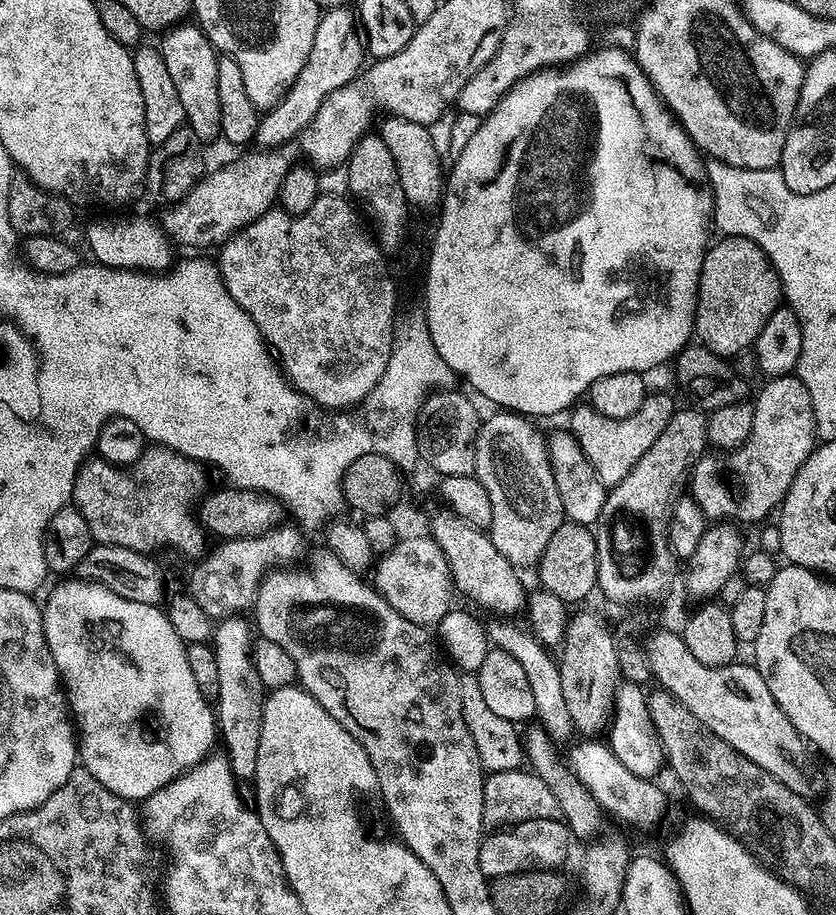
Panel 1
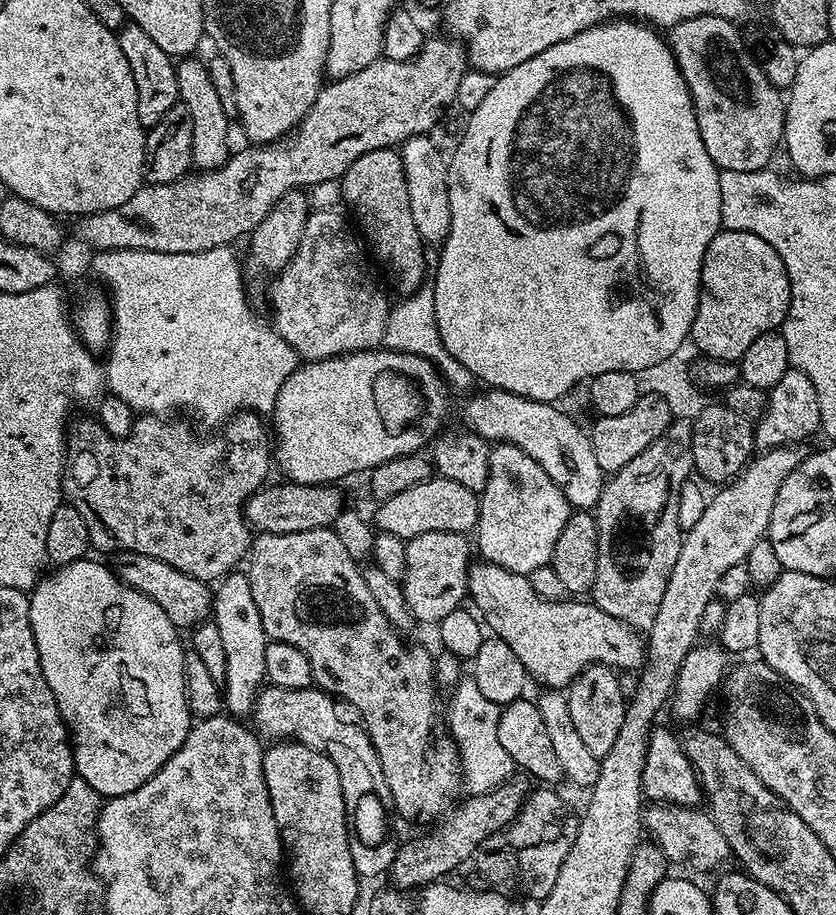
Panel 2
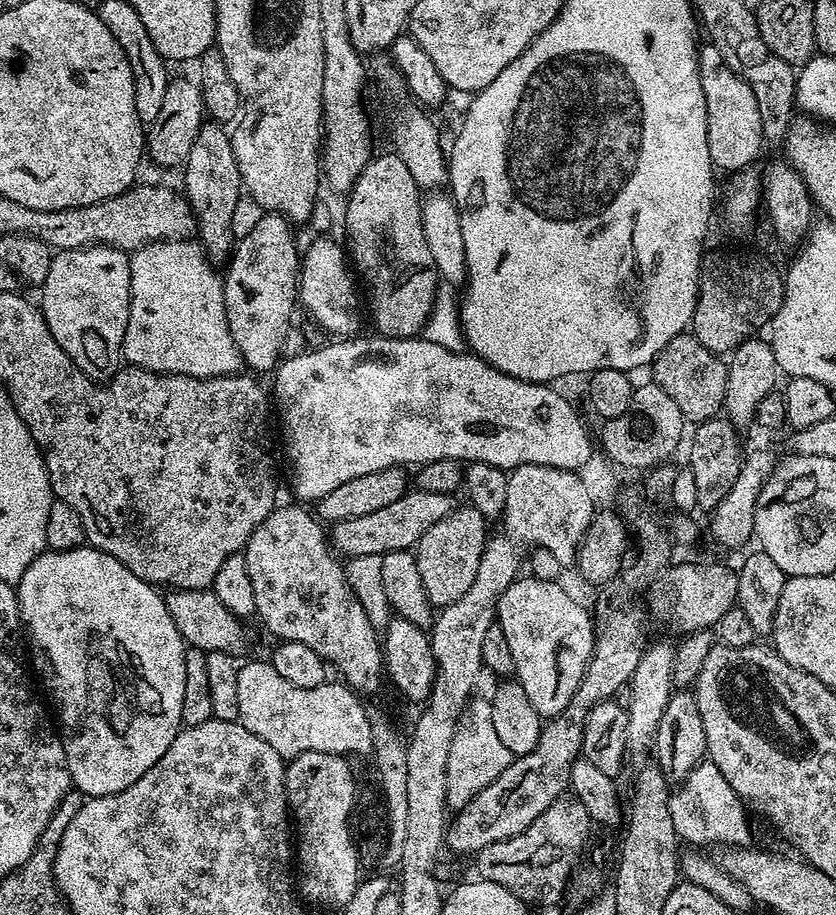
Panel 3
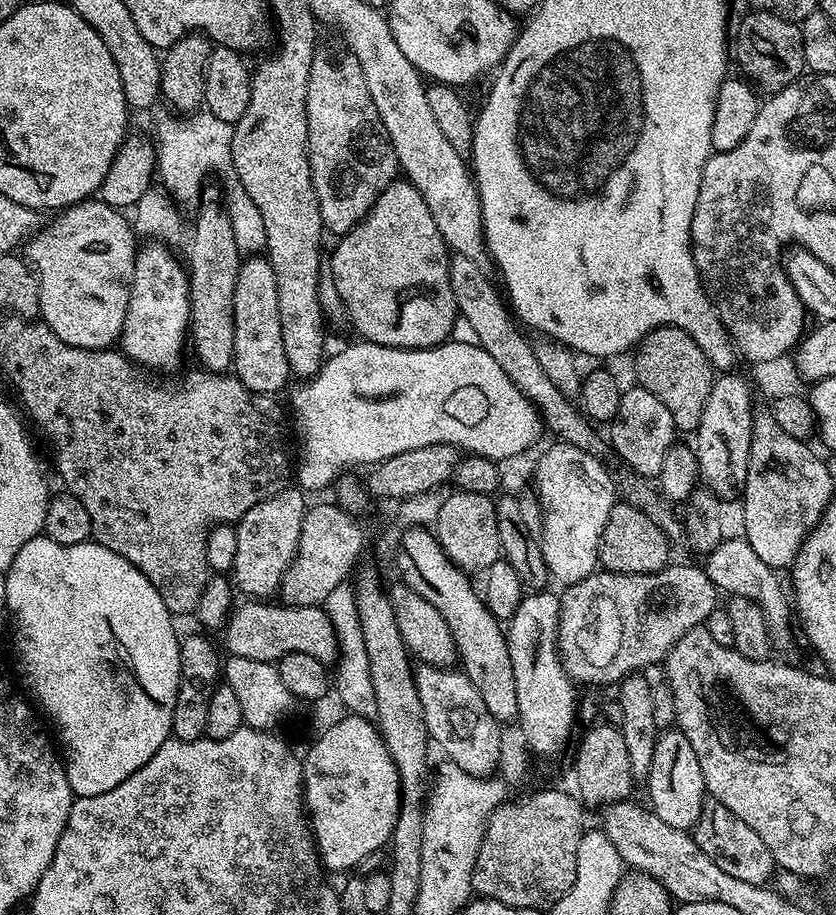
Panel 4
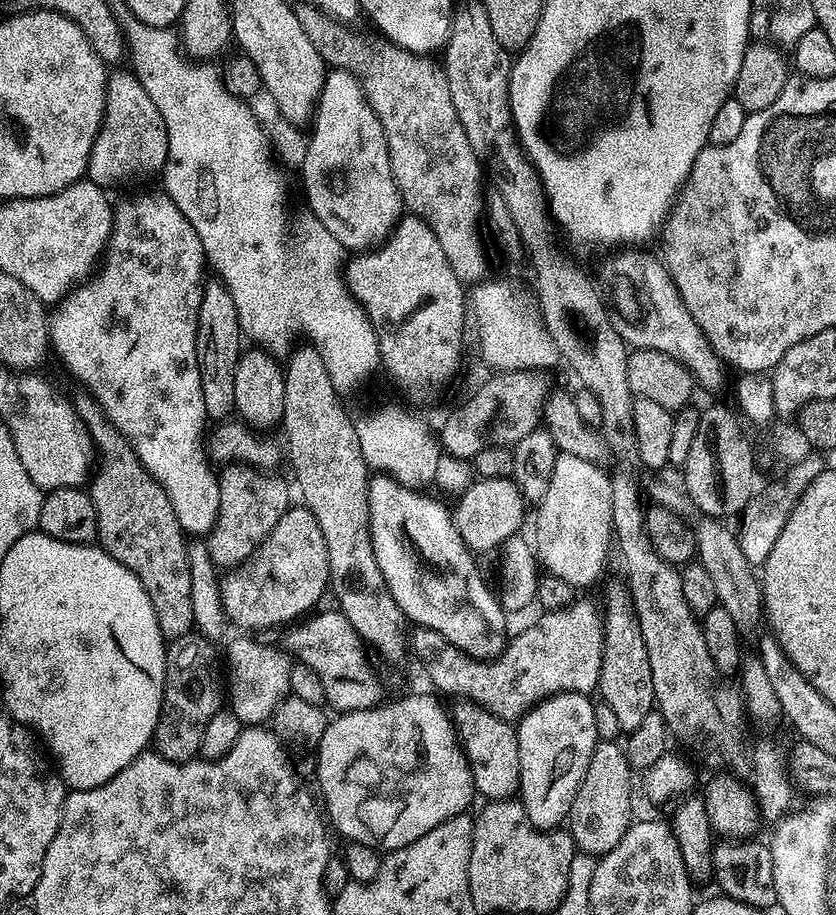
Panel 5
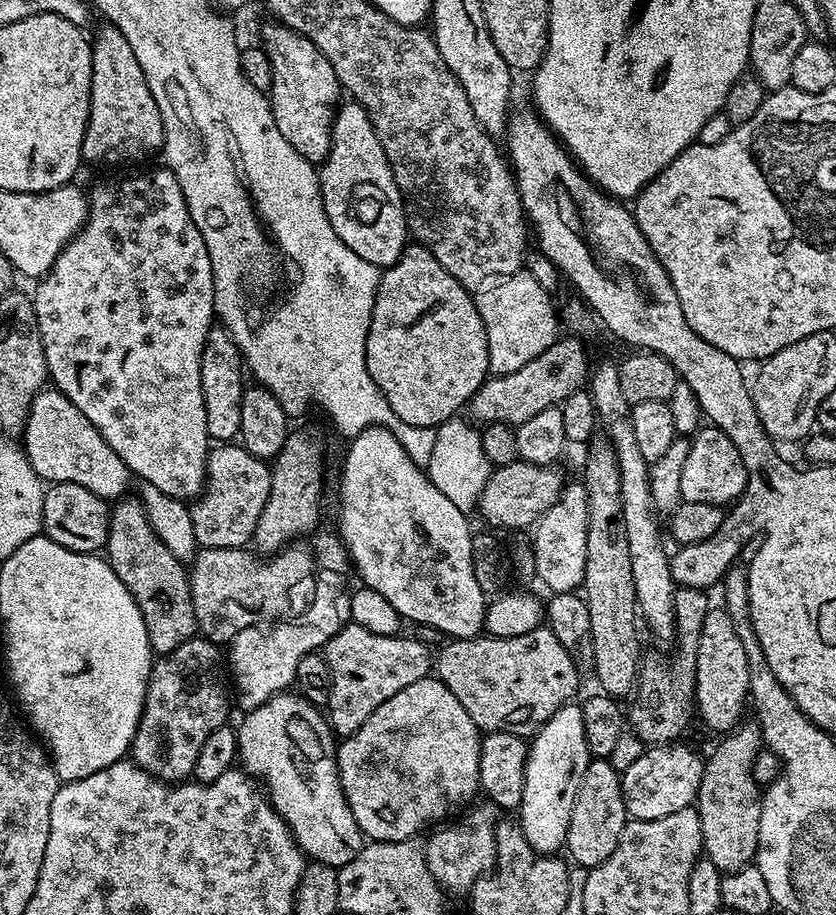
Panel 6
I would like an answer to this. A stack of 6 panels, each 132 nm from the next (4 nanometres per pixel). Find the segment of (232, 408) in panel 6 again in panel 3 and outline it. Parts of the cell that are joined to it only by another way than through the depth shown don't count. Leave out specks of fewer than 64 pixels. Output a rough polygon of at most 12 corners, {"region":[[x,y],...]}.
{"region":[[205,122],[182,165],[199,243],[234,247],[242,181],[223,123]]}

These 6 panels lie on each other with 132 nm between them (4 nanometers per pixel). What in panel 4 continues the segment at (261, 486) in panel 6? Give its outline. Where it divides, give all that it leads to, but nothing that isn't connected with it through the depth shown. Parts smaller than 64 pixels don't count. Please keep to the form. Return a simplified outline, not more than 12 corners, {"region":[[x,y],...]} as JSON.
{"region":[[289,486],[234,527],[230,576],[245,597],[279,593],[296,557],[305,493]]}

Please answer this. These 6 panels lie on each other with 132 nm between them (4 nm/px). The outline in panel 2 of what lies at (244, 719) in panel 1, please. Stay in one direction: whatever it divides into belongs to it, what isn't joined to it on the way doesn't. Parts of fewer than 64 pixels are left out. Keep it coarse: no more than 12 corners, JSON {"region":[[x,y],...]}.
{"region":[[243,571],[215,585],[224,707],[251,717],[270,641]]}

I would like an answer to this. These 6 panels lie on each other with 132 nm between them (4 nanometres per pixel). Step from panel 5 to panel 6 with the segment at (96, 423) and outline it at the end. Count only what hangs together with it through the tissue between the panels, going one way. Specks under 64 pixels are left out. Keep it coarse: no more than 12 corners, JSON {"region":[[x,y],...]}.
{"region":[[139,499],[111,505],[106,559],[153,653],[198,632],[189,569]]}

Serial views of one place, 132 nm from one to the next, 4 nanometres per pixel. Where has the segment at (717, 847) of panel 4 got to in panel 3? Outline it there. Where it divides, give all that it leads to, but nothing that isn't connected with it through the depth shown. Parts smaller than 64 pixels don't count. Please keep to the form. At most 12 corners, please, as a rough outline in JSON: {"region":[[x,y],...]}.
{"region":[[709,758],[669,791],[688,846],[752,844],[749,809]]}

